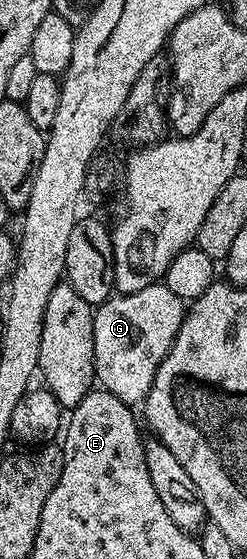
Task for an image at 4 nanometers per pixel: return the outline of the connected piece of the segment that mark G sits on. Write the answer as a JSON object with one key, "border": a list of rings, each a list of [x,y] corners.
{"border":[[[163,282],[147,286],[143,290],[135,290],[124,294],[114,294],[103,304],[96,305],[93,314],[93,329],[95,330],[95,350],[93,361],[97,371],[95,380],[106,392],[115,394],[115,398],[130,406],[144,405],[147,394],[155,382],[157,367],[171,350],[173,339],[185,320],[186,301],[180,300]]]}

